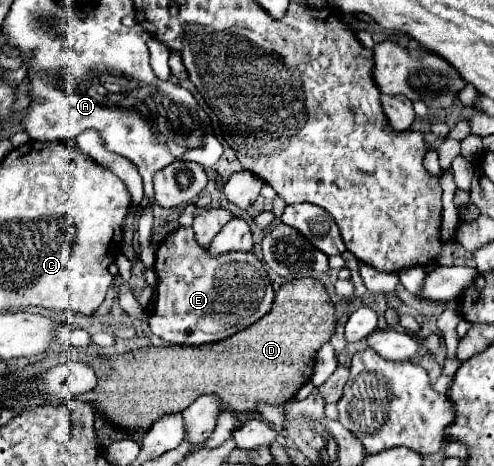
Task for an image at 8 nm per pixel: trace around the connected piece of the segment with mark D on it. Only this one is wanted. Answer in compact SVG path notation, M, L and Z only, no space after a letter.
M319 279L287 281L275 293L271 311L265 317L261 317L259 323L253 323L251 327L243 329L237 335L231 335L229 339L207 343L201 347L177 347L177 345L153 347L149 345L137 351L129 351L125 355L105 355L105 367L93 367L97 375L97 387L89 391L87 399L99 401L103 397L107 399L107 393L111 393L109 397L113 401L105 405L95 405L95 409L103 411L109 421L113 421L115 425L131 433L149 429L163 415L183 411L185 407L189 407L189 403L193 403L203 393L221 395L225 405L235 413L255 411L257 401L279 405L283 401L293 399L297 391L311 379L313 369L315 369L317 349L333 337L335 327L337 327L335 305L331 303L329 293Z

